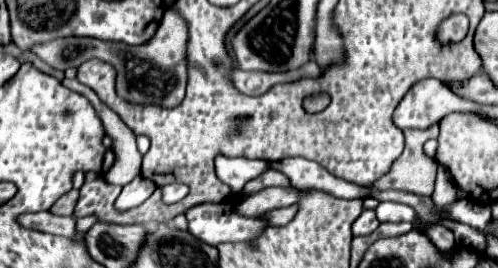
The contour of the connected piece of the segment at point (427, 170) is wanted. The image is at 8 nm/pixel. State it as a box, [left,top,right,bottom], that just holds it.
[373,123,439,195]

